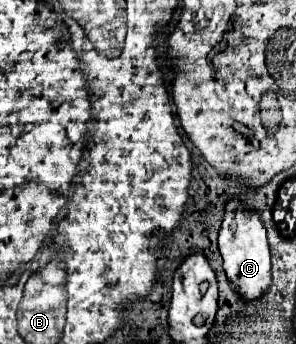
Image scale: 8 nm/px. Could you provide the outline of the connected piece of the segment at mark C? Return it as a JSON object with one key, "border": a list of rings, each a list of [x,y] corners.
{"border":[[[228,202],[220,238],[218,238],[218,248],[220,248],[220,256],[222,256],[222,270],[224,270],[226,278],[230,280],[234,292],[242,300],[252,302],[252,300],[258,300],[264,294],[268,294],[268,288],[272,284],[270,250],[268,250],[268,240],[266,240],[266,228],[264,228],[258,212],[244,210],[242,202]]]}

